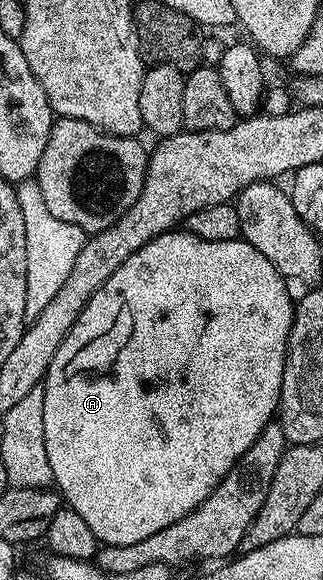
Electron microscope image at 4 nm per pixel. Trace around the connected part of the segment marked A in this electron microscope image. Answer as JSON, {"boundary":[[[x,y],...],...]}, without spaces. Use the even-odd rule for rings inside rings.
{"boundary":[[[172,230],[153,238],[145,246],[141,246],[141,250],[137,250],[132,256],[125,258],[123,265],[103,283],[101,290],[97,290],[97,294],[93,294],[93,298],[89,298],[89,302],[81,310],[77,322],[61,342],[57,354],[53,354],[53,362],[49,362],[49,370],[43,377],[45,454],[49,454],[49,466],[53,469],[54,487],[65,501],[66,507],[77,510],[77,514],[81,514],[81,518],[85,518],[89,530],[93,530],[93,534],[98,538],[100,545],[133,546],[133,542],[142,542],[144,538],[150,538],[153,534],[157,534],[157,530],[165,530],[165,526],[173,526],[173,522],[185,518],[185,514],[189,514],[194,508],[201,506],[201,502],[205,502],[205,498],[209,498],[209,494],[213,494],[213,490],[218,486],[219,481],[225,478],[225,474],[229,474],[229,470],[233,470],[233,466],[241,458],[241,454],[245,454],[245,450],[249,450],[249,446],[253,446],[253,442],[257,442],[261,430],[265,430],[265,426],[272,423],[279,411],[279,395],[281,394],[281,382],[285,370],[287,343],[291,333],[291,323],[295,320],[295,304],[293,303],[293,296],[291,300],[291,292],[287,287],[289,287],[288,281],[276,270],[273,262],[269,262],[269,258],[265,258],[265,254],[261,254],[261,250],[254,248],[248,240],[240,238],[229,242],[209,242],[197,238],[186,230]]]}

